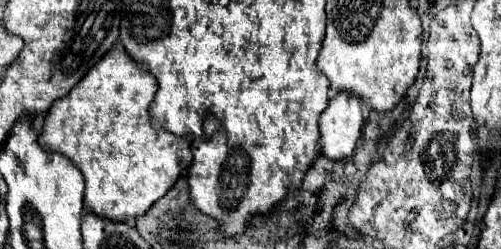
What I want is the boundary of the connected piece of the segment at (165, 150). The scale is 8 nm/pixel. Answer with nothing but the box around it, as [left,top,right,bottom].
[39,46,191,222]

